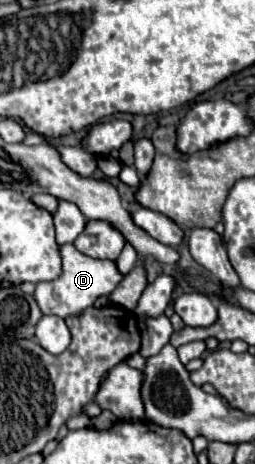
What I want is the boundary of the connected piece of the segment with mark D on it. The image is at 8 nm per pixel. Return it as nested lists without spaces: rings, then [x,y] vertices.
[[[63,244],[59,250],[61,250],[61,258],[63,258],[63,274],[51,282],[39,282],[35,288],[35,300],[43,314],[55,314],[61,318],[79,314],[81,310],[89,308],[97,298],[109,296],[123,280],[123,274],[119,272],[119,268],[113,260],[89,258],[89,256],[81,254],[73,244]]]

